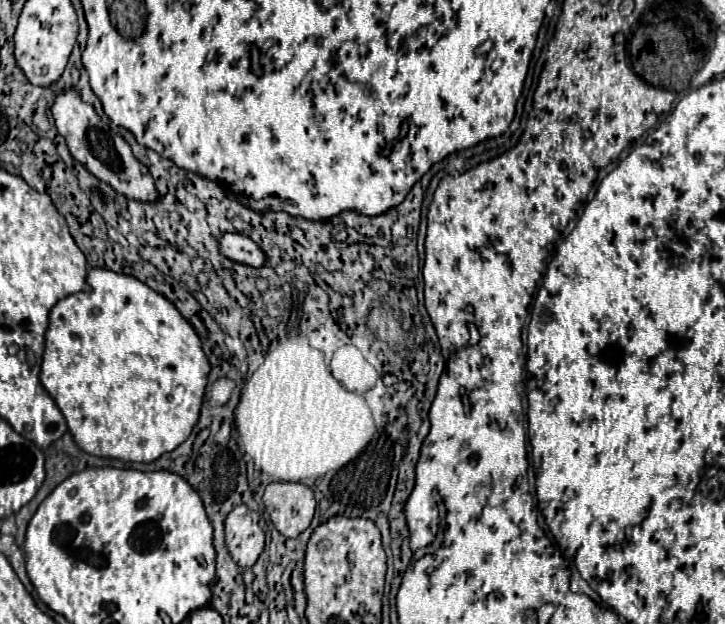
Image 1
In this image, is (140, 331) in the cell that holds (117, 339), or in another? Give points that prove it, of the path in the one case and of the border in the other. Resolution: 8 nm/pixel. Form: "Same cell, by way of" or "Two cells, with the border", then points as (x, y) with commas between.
Same cell, by way of (128, 342)

